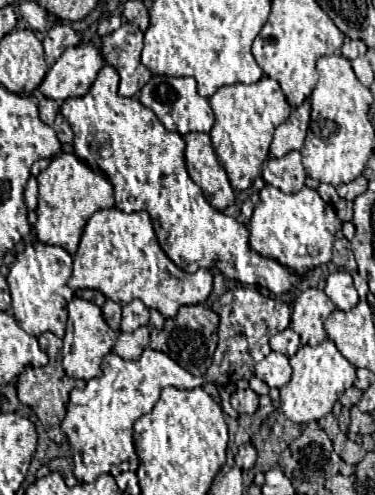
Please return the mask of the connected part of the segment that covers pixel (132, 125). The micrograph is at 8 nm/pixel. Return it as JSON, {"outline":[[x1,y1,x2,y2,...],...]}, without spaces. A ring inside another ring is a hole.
{"outline":[[105,65,87,95,67,99,61,105,61,113,75,135,75,155,111,181,115,189,115,207,125,213,147,211,161,249,187,273,195,273,199,267,217,267,229,279,267,287,275,295,293,289,299,283,299,277,275,259,255,253,249,247,247,227,205,201,201,189,185,169,183,137,167,131,157,115,137,99,119,97,117,87,117,71,111,65]]}

